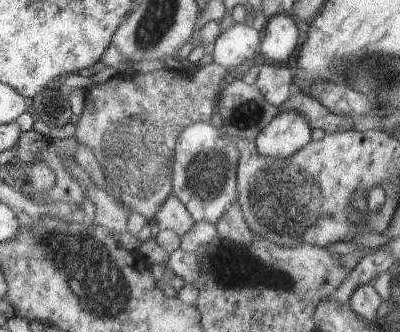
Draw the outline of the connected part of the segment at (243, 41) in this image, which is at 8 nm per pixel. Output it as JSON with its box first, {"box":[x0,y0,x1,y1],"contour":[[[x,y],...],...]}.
{"box":[208,24,262,71],"contour":[[[233,24],[229,30],[220,33],[214,44],[208,47],[214,63],[237,71],[240,65],[245,65],[248,60],[258,54],[261,46],[262,31],[258,32],[251,24]]]}

